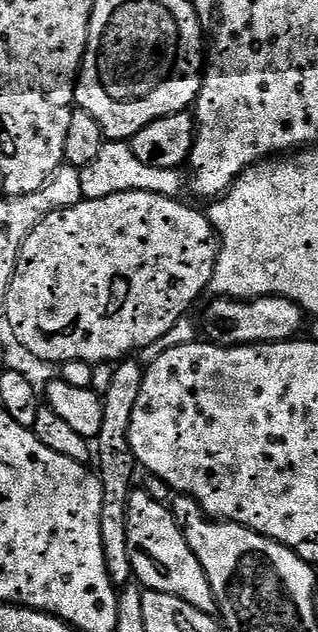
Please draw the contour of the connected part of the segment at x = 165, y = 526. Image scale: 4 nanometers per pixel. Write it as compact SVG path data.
M144 491L129 494L127 507L127 555L131 555L133 576L146 590L154 589L191 603L199 611L213 615L218 612L215 591L203 571L203 563L195 559L195 551L187 543L172 508L164 501L151 499Z

